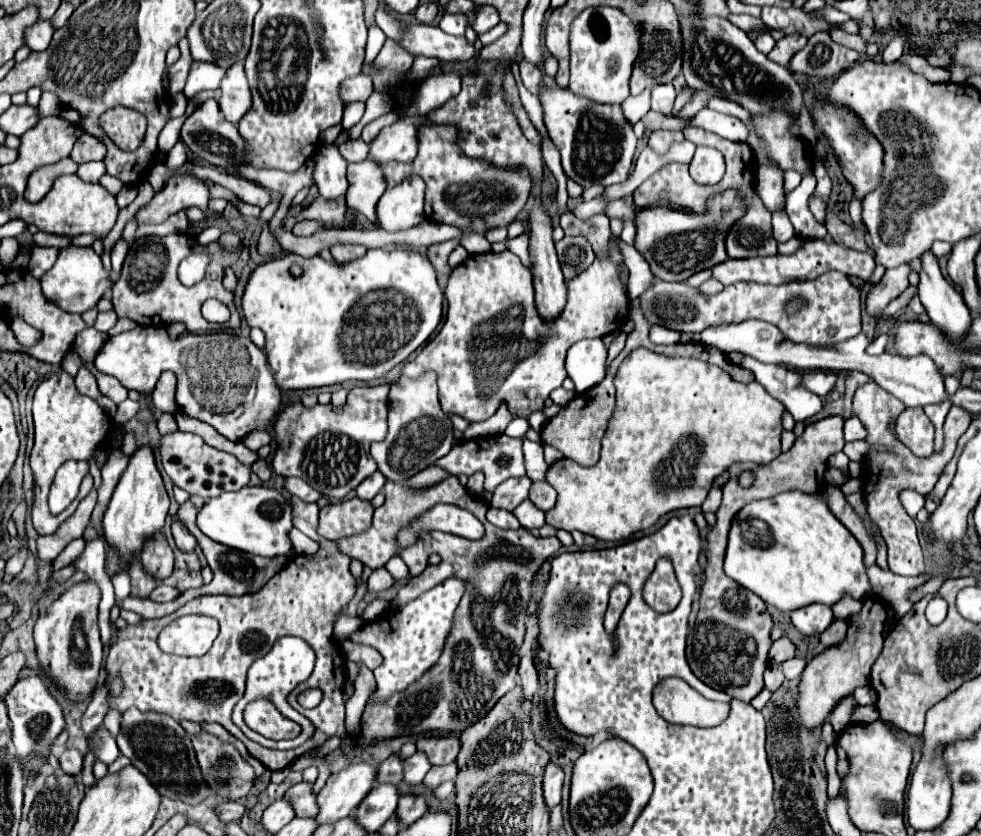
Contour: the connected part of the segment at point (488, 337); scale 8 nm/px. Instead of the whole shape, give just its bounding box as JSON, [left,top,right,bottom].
[404,240,628,422]

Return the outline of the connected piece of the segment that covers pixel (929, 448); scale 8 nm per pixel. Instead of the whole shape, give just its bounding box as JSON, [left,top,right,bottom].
[896,408,934,458]

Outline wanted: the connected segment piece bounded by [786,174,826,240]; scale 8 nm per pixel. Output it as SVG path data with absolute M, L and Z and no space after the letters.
M808 174L802 178L800 186L786 196L786 214L788 214L796 234L804 240L826 236L824 224L816 222L816 218L808 210L808 198L814 192L814 188L816 188L816 178L812 174Z

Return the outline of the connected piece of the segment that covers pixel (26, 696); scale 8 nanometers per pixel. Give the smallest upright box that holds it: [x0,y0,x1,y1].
[4,676,64,774]

